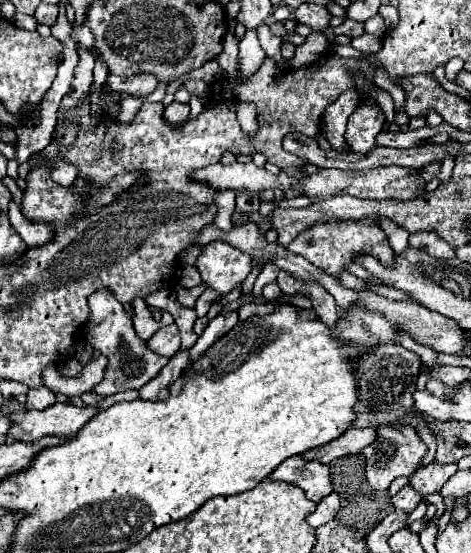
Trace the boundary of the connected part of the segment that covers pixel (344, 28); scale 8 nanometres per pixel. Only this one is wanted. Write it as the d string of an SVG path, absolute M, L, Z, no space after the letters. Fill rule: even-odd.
M345 18L345 22L337 28L333 28L333 32L339 36L339 34L345 34L349 38L357 38L357 36L363 36L365 30L363 30L363 22L357 22L357 20L351 20L351 18Z

